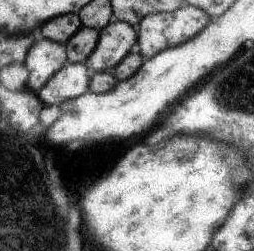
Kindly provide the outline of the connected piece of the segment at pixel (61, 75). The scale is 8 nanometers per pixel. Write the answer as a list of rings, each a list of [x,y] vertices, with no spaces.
[[[67,63],[53,75],[36,94],[45,107],[59,105],[67,99],[79,98],[90,90],[92,73],[86,63]]]

